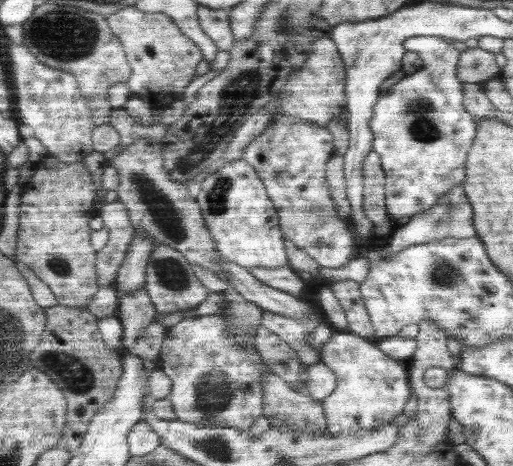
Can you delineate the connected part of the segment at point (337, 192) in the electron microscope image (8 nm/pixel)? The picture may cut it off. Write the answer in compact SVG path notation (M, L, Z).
M336 155L328 161L326 167L328 188L336 204L338 216L345 219L352 214L352 204L346 195L345 160L341 155Z

